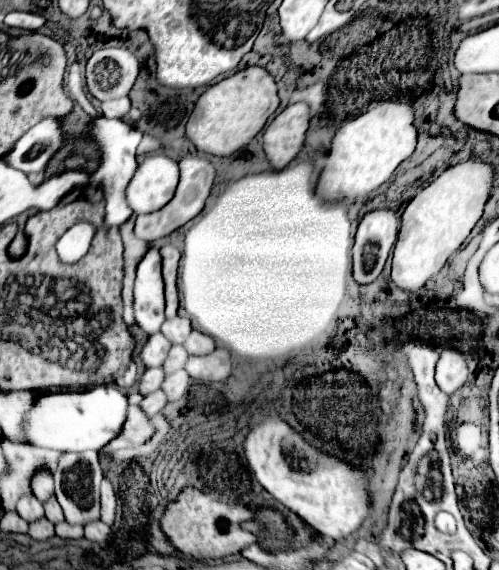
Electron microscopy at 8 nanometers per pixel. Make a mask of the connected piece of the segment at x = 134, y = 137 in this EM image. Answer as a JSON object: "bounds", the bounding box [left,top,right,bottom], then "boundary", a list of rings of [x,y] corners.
{"bounds":[90,116,142,226],"boundary":[[[98,116],[94,118],[94,130],[90,132],[92,140],[98,142],[100,146],[100,154],[102,154],[102,162],[98,166],[98,170],[92,174],[90,184],[94,184],[96,188],[100,188],[104,192],[106,200],[106,216],[104,222],[108,226],[120,226],[122,222],[126,222],[132,216],[132,208],[126,204],[126,184],[132,180],[138,164],[136,164],[136,148],[142,140],[142,132],[138,132],[134,126],[126,124],[124,120],[118,118],[104,118]]]}

